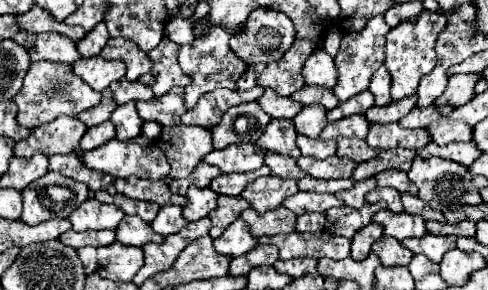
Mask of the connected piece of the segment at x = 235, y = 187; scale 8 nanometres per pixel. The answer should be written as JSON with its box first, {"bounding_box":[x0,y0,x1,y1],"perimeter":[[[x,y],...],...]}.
{"bounding_box":[210,166,270,196],"perimeter":[[[262,166],[254,172],[232,172],[232,174],[220,174],[218,178],[212,180],[210,188],[216,192],[216,194],[228,194],[228,196],[238,196],[248,182],[260,178],[260,176],[268,176],[270,174],[270,168],[268,166]]]}

